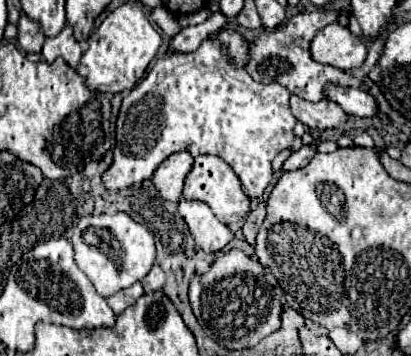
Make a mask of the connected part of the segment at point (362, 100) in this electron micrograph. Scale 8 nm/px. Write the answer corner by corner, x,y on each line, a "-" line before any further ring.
326,86
326,96
342,106
342,110
350,116
370,118
378,110
376,98
372,98
364,90
356,88
342,88
342,86

